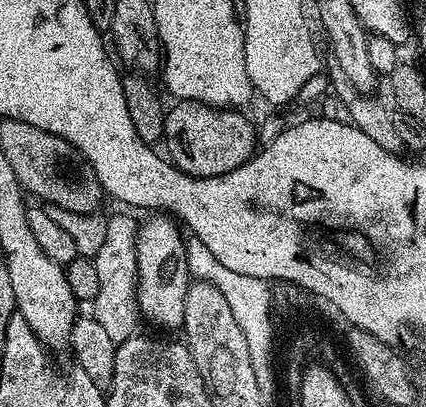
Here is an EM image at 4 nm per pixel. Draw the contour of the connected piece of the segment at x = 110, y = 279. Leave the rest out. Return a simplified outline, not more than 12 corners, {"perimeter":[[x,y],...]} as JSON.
{"perimeter":[[106,218],[90,316],[116,343],[136,332],[135,231]]}

